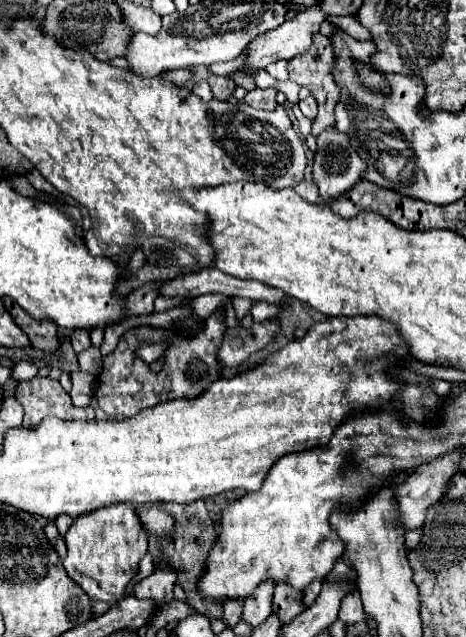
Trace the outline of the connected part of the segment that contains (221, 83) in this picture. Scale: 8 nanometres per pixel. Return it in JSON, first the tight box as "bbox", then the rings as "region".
{"bbox":[208,76,234,100],"region":[[[210,76],[208,84],[212,88],[212,94],[218,100],[228,100],[228,96],[232,96],[234,90],[234,82],[228,76]]]}

